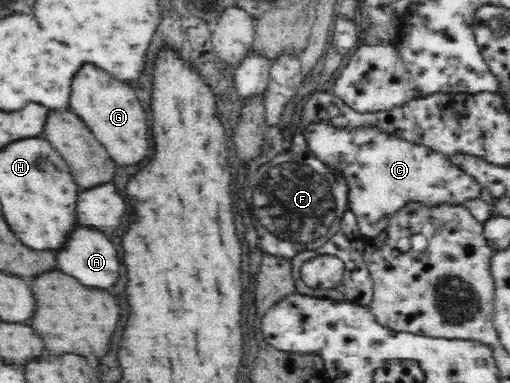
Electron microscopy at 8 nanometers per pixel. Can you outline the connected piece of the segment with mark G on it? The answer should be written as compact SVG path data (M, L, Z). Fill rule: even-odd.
M83 65L73 81L71 109L79 113L79 117L83 117L87 127L107 147L111 159L117 165L137 165L151 153L145 109L139 103L135 89L131 89L123 81L113 79L107 71L97 69L95 65Z

